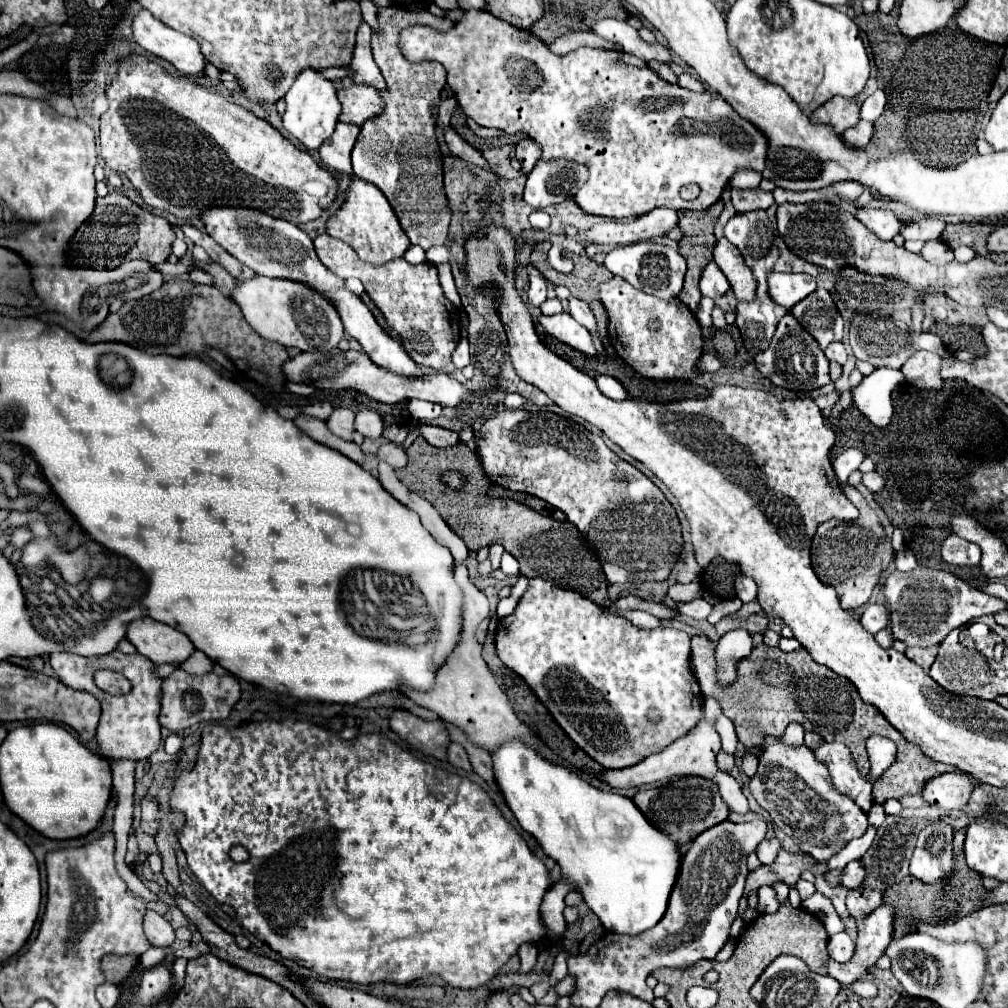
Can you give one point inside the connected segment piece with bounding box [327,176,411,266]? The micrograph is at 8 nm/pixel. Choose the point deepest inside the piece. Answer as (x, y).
(366, 222)

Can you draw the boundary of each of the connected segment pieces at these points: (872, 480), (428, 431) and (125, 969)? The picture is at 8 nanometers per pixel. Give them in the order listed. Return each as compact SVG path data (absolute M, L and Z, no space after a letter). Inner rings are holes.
M877 472L863 474L861 482L863 482L863 486L865 486L867 490L871 490L871 492L879 492L879 490L883 490L883 476L877 474Z
M425 424L425 426L417 426L417 428L421 430L423 438L425 438L429 444L437 446L437 448L455 446L455 444L459 442L459 434L455 434L455 432L451 432L451 430L445 430L445 428L439 428L439 426L429 426L429 424Z
M103 956L101 968L107 978L107 982L119 984L123 978L129 976L133 966L137 964L137 956Z

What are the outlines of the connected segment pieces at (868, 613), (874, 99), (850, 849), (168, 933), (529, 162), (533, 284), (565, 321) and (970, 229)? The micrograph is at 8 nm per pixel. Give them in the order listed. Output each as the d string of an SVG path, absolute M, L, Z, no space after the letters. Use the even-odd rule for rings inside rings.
M869 604L861 616L861 624L867 632L877 634L889 624L889 610L883 604Z
M877 90L875 94L871 94L863 104L861 104L861 120L867 120L867 122L875 122L881 112L885 108L885 92L883 90Z
M869 828L861 838L853 840L847 848L843 848L837 856L833 856L829 860L829 870L833 870L833 868L845 868L847 862L851 862L855 858L861 858L867 852L867 848L871 846L873 838L875 838L875 828Z
M147 910L143 928L151 946L171 946L175 940L175 930L171 928L171 924L165 920L165 916L153 910Z
M523 138L517 146L515 146L515 158L521 162L521 172L527 176L531 170L533 170L533 166L535 166L535 162L541 158L541 148L539 148L539 144L535 144L535 140L531 140L531 138Z
M527 264L525 266L525 274L529 278L529 290L527 290L527 302L531 306L541 306L547 298L547 280L545 276L533 266L533 264Z
M559 312L559 314L553 314L553 316L541 314L537 322L543 328L549 328L551 336L555 336L557 340L573 340L575 350L581 350L583 354L589 354L589 356L597 352L587 328L583 328L569 312Z
M959 224L959 228L955 228L955 232L951 230L951 248L959 248L959 246L969 246L973 248L979 256L987 254L985 248L985 240L987 234L993 230L993 224Z

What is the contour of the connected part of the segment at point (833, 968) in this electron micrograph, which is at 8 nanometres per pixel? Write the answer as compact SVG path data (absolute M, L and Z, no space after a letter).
M883 904L875 908L875 912L859 920L857 926L857 950L853 958L845 964L837 964L830 958L827 964L829 976L839 980L841 984L851 984L865 976L877 962L877 958L885 954L885 948L893 938L893 908Z

